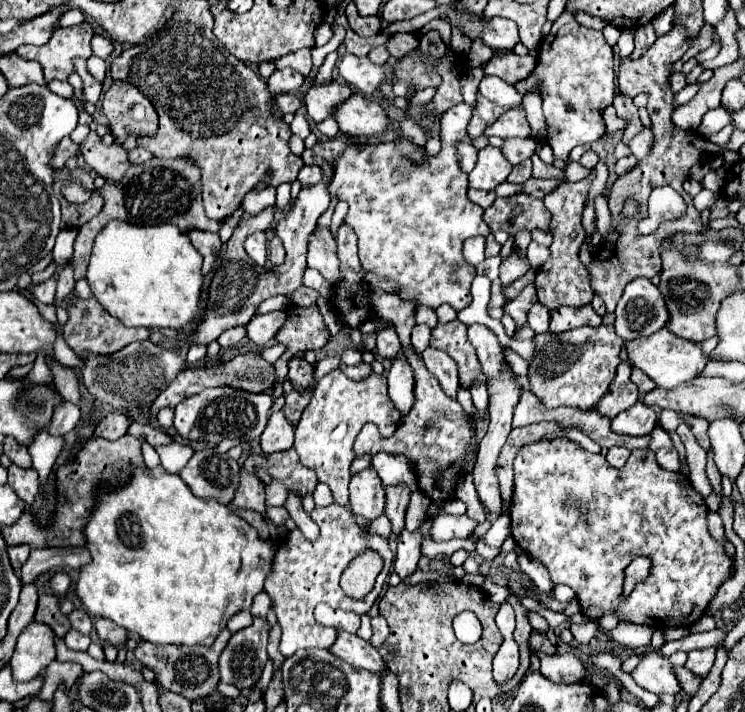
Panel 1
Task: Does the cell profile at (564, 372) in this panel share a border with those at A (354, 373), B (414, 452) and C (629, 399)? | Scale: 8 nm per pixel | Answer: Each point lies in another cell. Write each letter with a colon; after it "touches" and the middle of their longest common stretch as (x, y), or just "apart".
A: apart
B: apart
C: touches (609, 385)

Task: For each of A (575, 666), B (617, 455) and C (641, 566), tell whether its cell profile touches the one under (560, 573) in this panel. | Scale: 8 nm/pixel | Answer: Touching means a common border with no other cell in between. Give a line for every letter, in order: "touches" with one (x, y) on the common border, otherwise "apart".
A: apart
B: touches (616, 467)
C: touches (639, 581)

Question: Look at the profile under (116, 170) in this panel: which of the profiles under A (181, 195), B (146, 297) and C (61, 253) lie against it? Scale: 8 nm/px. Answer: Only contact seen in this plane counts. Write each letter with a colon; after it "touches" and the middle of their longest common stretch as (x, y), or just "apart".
A: touches (122, 175)
B: apart
C: apart

